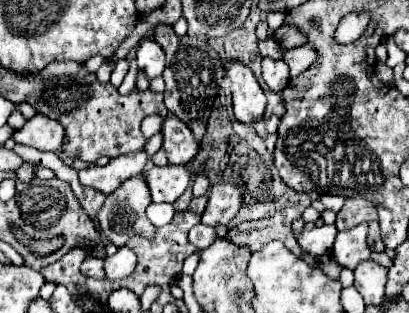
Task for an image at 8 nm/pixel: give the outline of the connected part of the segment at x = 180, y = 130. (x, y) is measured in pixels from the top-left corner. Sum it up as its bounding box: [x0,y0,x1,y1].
[160,116,200,164]

